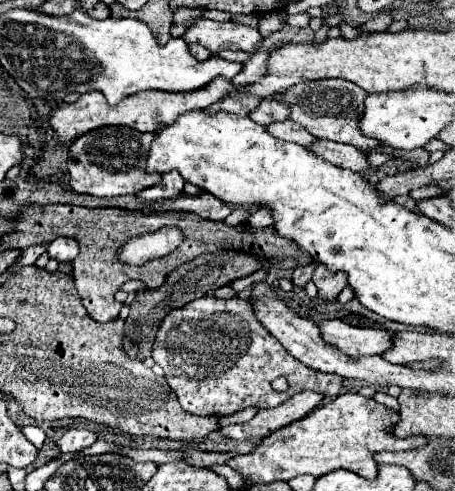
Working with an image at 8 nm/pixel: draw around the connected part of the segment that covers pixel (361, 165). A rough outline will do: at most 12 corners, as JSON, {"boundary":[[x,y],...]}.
{"boundary":[[315,139],[313,153],[331,163],[357,171],[375,173],[367,155],[353,145]]}

